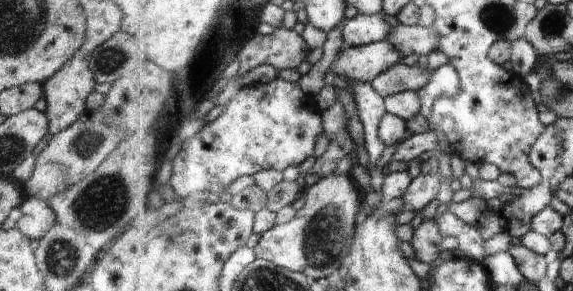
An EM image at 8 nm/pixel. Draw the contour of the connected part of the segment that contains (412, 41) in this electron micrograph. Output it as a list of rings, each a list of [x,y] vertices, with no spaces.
[[[400,23],[392,28],[389,41],[391,41],[403,54],[431,54],[437,50],[440,34],[433,27],[419,25],[404,25]]]

